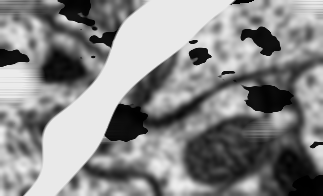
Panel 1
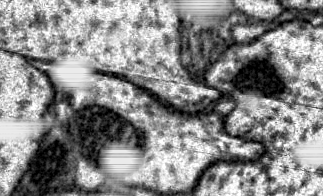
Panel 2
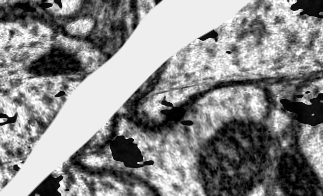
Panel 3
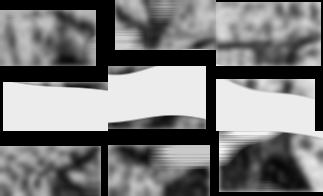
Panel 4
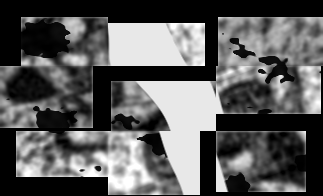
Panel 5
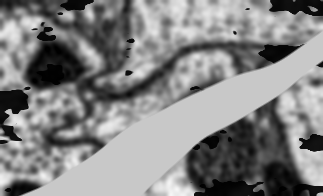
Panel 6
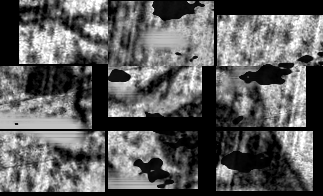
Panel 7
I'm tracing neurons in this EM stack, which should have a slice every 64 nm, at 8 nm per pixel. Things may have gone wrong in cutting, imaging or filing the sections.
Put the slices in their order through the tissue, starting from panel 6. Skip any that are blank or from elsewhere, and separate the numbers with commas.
6, 2, 7, 5, 3, 1, 4

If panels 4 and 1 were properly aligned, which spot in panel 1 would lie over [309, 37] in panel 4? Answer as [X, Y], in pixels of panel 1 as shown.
[316, 60]

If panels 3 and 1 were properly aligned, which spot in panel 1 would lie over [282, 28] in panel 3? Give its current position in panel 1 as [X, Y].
[279, 22]

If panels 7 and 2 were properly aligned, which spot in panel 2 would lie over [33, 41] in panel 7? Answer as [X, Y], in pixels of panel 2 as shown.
[308, 43]

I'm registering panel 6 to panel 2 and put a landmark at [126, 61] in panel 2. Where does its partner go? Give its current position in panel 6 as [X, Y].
[181, 33]

